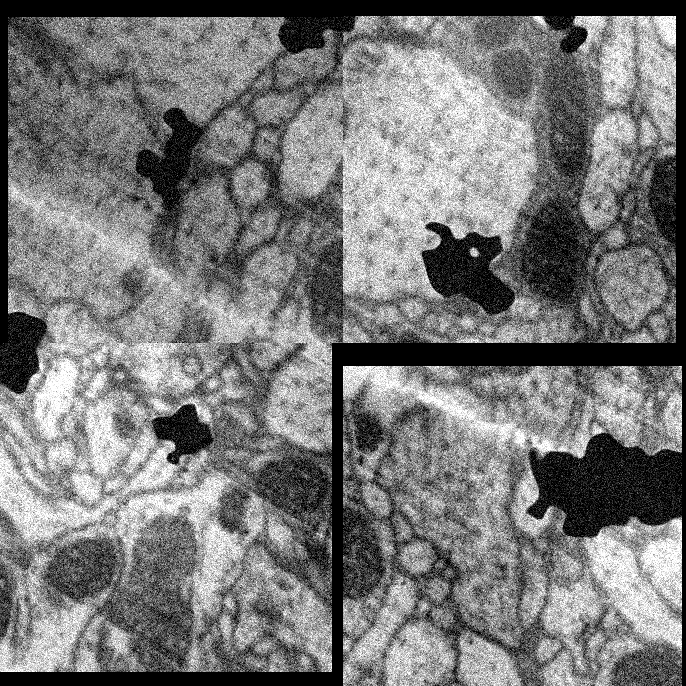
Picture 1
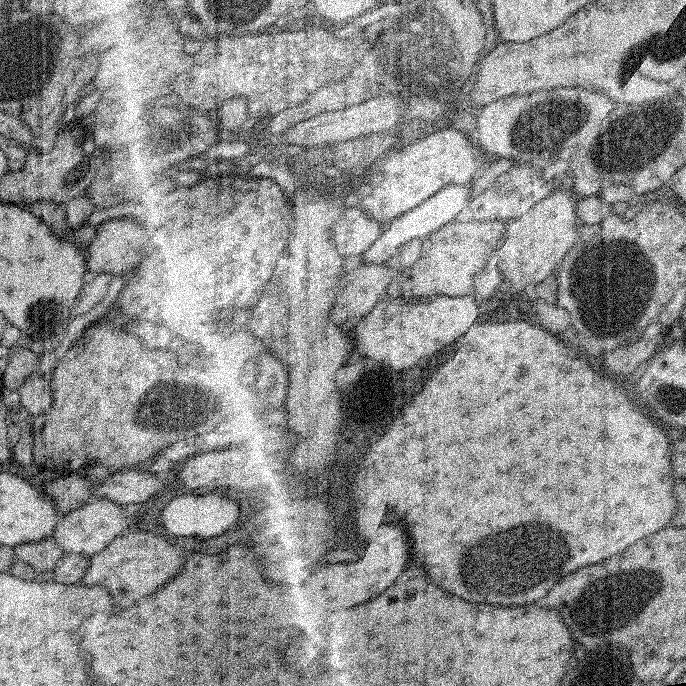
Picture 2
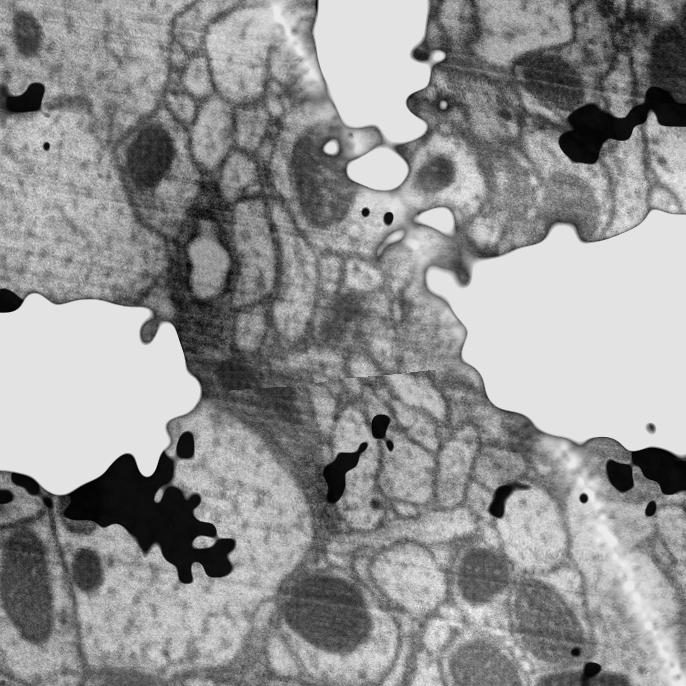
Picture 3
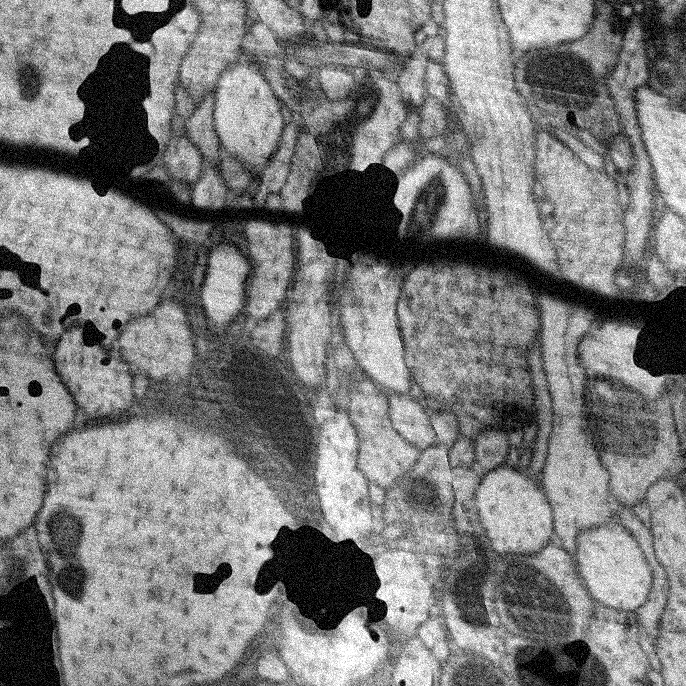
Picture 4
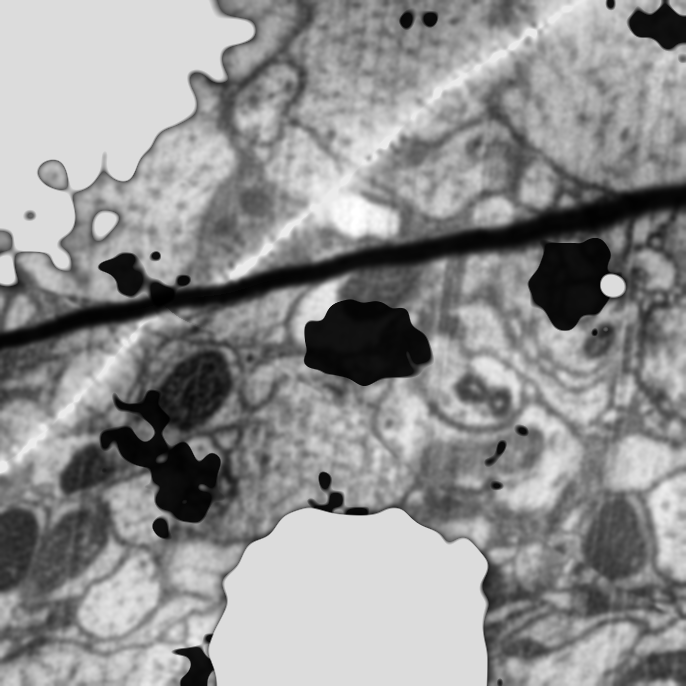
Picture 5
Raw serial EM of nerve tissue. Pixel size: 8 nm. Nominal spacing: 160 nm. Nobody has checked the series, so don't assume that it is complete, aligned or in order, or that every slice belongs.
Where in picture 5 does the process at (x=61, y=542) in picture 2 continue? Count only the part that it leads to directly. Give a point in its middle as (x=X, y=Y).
(x=496, y=218)

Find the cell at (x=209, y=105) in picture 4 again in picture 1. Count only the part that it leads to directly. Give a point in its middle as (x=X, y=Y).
(x=274, y=109)

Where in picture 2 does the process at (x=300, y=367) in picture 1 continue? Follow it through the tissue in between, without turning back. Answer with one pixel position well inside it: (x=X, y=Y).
(x=0, y=257)

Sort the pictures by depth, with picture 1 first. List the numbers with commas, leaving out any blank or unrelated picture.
1, 5, 4, 3, 2

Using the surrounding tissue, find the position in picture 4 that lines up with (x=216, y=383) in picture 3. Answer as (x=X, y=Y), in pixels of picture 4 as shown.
(x=236, y=373)

